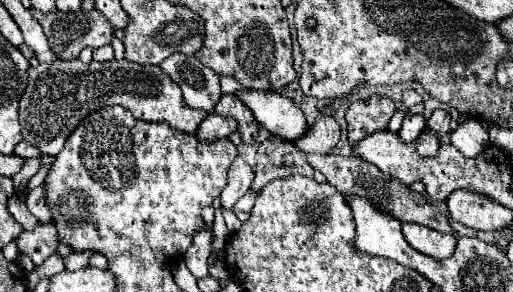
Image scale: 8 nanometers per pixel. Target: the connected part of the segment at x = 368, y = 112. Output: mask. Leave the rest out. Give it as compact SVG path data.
M370 96L368 100L352 104L346 112L350 146L354 146L358 140L366 138L372 132L386 130L392 114L394 114L394 102L386 96Z

